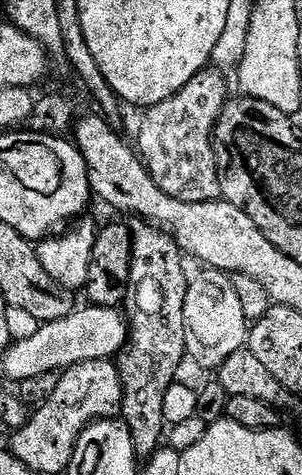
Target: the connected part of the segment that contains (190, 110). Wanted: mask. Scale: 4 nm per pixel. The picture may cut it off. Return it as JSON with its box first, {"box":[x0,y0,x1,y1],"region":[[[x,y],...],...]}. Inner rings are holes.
{"box":[136,71,228,202],"region":[[[221,71],[198,72],[188,86],[172,98],[145,109],[138,128],[136,151],[152,174],[156,186],[180,202],[208,202],[222,195],[214,153],[214,127],[228,99],[227,78]]]}

